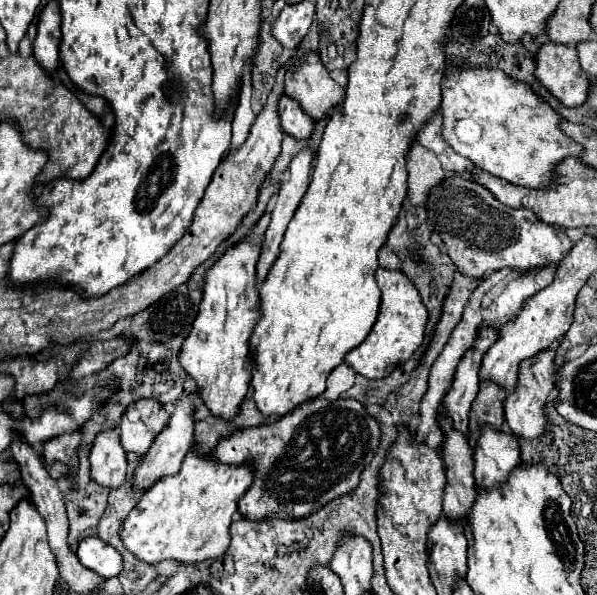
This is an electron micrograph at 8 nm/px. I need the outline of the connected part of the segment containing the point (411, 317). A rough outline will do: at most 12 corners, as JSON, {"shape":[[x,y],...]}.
{"shape":[[378,269],[378,319],[346,355],[382,379],[424,339],[428,311],[402,271]]}

